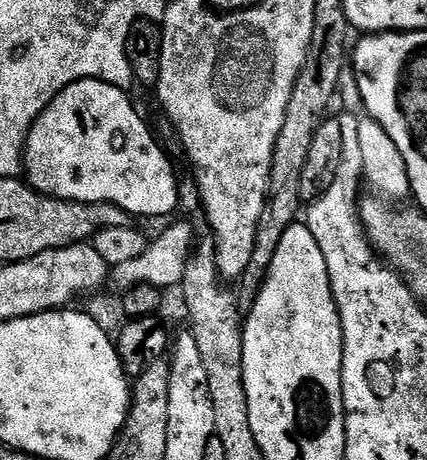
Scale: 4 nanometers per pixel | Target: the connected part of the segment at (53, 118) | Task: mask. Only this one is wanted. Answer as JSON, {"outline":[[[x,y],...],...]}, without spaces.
{"outline":[[[80,80],[62,90],[45,107],[25,139],[23,172],[28,185],[55,199],[114,204],[133,218],[167,215],[177,204],[177,180],[164,150],[141,121],[136,106],[129,101],[129,95],[126,89],[116,88],[102,80]]]}

